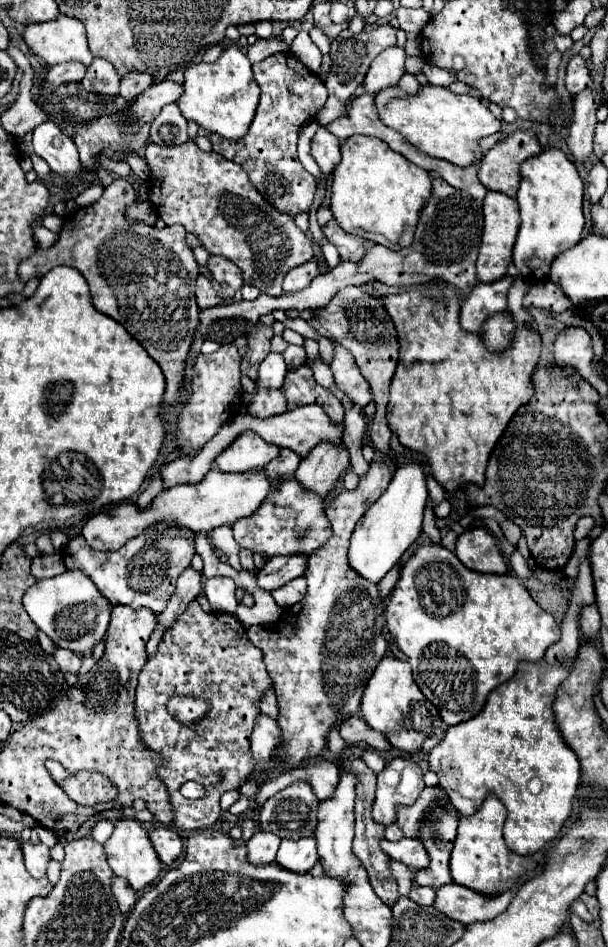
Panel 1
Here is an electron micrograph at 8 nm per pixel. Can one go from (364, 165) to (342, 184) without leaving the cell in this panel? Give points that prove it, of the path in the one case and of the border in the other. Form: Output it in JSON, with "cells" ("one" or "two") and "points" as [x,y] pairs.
{"cells":"one","points":[[353,171]]}

